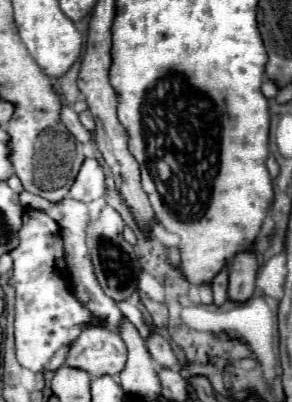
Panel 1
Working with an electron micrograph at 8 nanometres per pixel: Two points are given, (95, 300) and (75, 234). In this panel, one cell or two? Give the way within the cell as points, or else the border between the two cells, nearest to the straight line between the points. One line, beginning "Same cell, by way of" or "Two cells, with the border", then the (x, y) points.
Same cell, by way of (95, 297), (86, 281)

